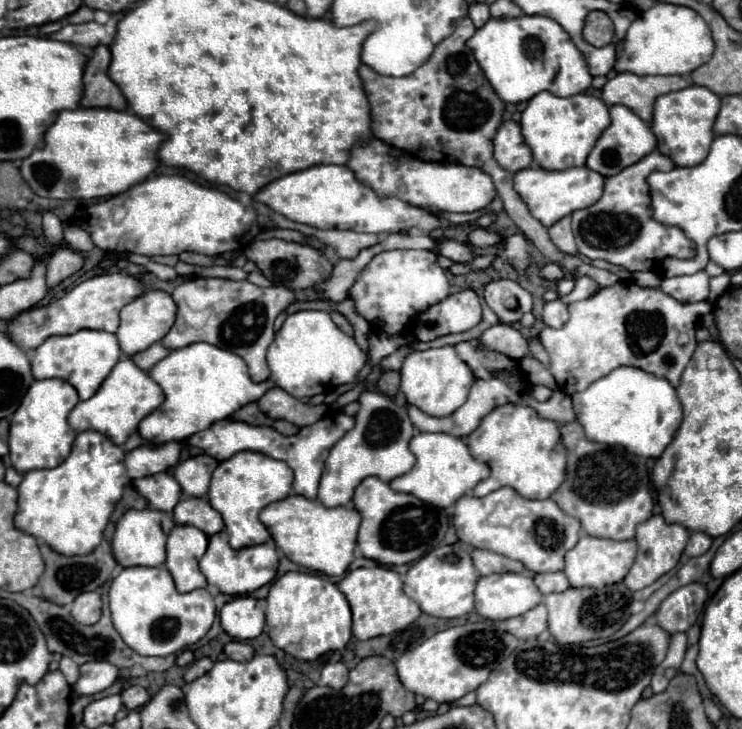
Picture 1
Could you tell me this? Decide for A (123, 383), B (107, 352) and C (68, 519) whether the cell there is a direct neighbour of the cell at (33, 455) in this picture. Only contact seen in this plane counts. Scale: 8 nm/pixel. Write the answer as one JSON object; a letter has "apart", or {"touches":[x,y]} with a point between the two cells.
{"A":{"touches":[68,415]},"B":{"touches":[64,380]},"C":{"touches":[59,464]}}

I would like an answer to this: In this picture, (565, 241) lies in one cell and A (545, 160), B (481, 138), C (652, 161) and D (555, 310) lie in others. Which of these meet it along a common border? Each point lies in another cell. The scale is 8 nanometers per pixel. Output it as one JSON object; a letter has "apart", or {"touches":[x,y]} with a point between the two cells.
{"A":"apart","B":{"touches":[557,246]},"C":{"touches":[573,235]},"D":"apart"}

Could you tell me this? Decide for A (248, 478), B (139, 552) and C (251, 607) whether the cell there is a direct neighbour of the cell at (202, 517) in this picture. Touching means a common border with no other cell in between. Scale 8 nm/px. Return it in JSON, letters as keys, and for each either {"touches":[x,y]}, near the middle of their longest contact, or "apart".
{"A":{"touches":[216,510]},"B":{"touches":[173,517]},"C":"apart"}

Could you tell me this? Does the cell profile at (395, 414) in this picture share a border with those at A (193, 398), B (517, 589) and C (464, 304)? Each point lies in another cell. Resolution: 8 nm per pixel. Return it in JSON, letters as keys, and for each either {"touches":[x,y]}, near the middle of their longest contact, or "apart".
{"A":"apart","B":"apart","C":"apart"}

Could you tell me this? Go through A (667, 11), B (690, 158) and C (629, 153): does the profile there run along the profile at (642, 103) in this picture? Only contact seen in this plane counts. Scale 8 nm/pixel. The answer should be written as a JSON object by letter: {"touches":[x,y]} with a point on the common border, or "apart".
{"A":{"touches":[651,75]},"B":{"touches":[663,94]},"C":{"touches":[632,111]}}

